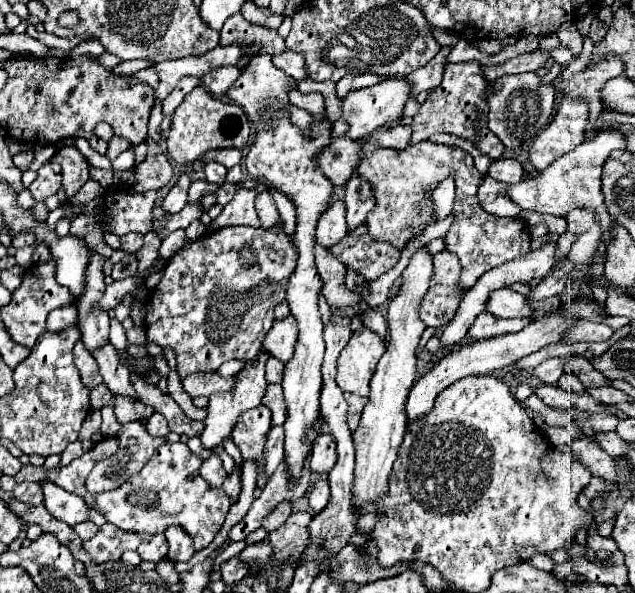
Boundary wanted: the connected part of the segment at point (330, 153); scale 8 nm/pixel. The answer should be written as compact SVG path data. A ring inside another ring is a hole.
M347 136L333 138L331 144L317 154L317 166L335 186L345 186L345 182L357 170L359 152L361 142L355 142Z

